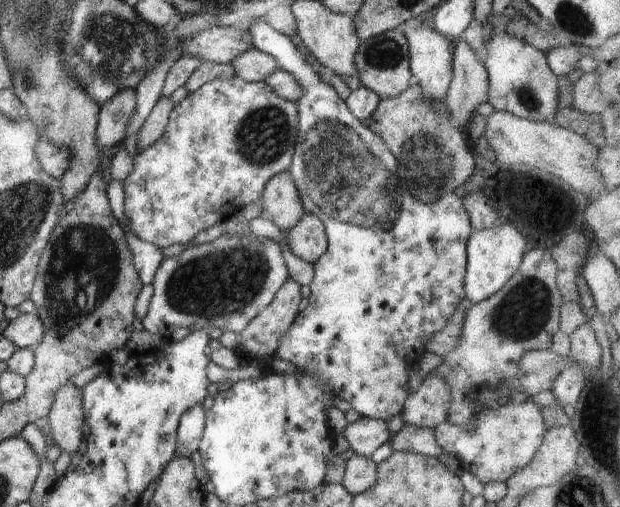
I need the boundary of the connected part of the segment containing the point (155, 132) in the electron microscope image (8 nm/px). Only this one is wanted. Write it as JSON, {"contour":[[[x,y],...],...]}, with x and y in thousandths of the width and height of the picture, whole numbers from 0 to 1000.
{"contour":[[[260,187],[221,262],[221,292],[224,298],[240,292],[245,284],[250,284],[255,272],[263,268],[279,213],[282,213],[282,201],[276,201],[274,189]]]}

